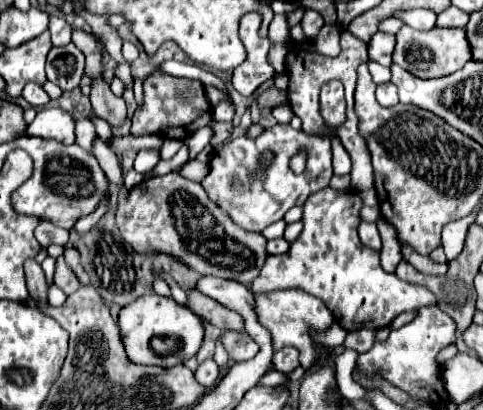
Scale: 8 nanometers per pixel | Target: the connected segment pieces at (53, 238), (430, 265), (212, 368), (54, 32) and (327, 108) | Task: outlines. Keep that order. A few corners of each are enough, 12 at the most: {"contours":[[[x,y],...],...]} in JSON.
{"contours":[[[39,222],[35,238],[43,248],[65,246],[69,230]],[[409,254],[407,260],[423,274],[441,276],[447,264],[431,258]],[[207,358],[195,370],[195,378],[205,388],[213,388],[219,368]],[[51,16],[49,32],[53,46],[71,42],[71,26]],[[343,84],[321,88],[321,114],[329,126],[345,120]]]}

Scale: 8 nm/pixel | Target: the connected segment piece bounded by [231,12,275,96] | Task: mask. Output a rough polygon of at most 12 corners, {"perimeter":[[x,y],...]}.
{"perimeter":[[258,13],[241,18],[239,36],[247,58],[233,70],[231,84],[251,96],[273,78],[271,40],[258,34]]}

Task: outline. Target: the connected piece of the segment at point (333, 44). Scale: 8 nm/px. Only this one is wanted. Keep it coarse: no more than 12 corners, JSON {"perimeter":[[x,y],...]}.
{"perimeter":[[323,26],[311,42],[319,54],[339,54],[339,28]]}

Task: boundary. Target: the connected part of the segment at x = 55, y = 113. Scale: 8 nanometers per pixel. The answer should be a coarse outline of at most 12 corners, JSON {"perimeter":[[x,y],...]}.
{"perimeter":[[59,106],[43,108],[29,136],[73,144],[73,118]]}

